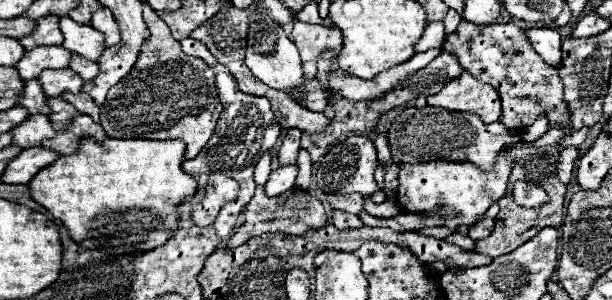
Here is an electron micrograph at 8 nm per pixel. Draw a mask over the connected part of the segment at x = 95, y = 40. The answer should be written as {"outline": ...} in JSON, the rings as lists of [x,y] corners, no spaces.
{"outline":[[[60,17],[60,29],[64,33],[64,47],[80,57],[96,61],[104,51],[104,35],[90,25],[72,21],[70,17]]]}

